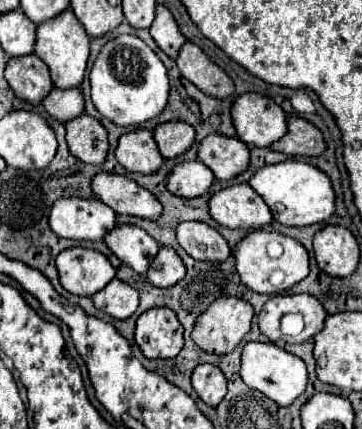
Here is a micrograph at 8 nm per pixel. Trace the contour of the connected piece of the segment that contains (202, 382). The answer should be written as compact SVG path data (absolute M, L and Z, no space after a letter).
M200 364L192 374L192 386L196 394L212 408L216 408L226 396L226 376L214 364Z

